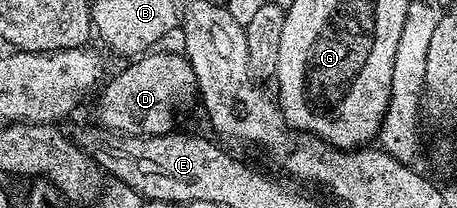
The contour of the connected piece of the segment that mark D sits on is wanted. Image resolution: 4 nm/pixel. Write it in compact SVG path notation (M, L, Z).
M150 51L126 66L105 82L106 90L98 101L97 124L128 137L161 137L175 128L174 112L195 103L199 96L196 75L189 59L181 52Z

